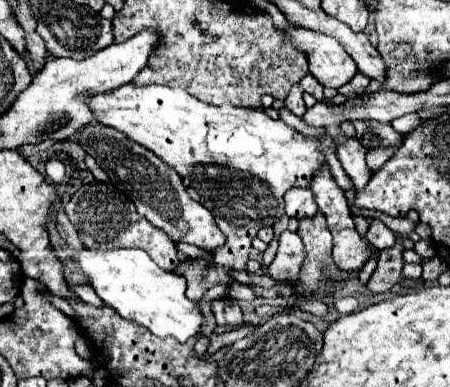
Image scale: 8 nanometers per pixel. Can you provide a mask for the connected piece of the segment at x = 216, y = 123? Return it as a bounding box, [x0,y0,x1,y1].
[84,83,324,307]

